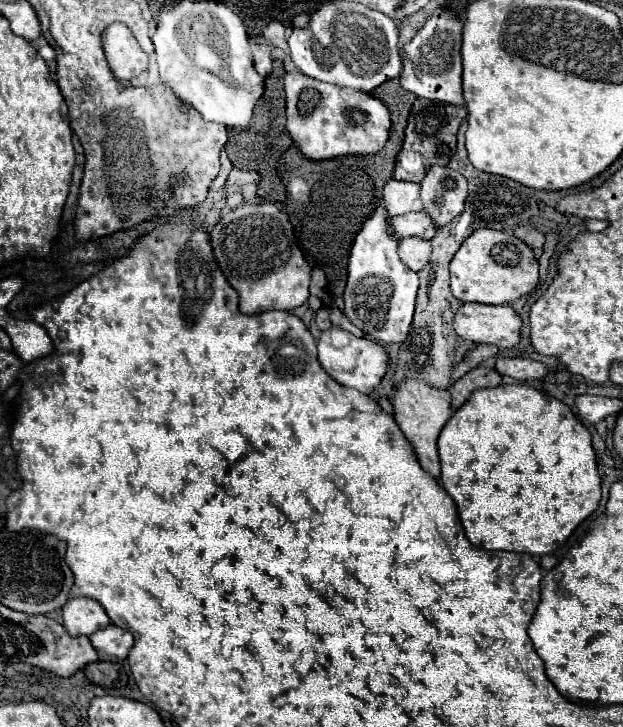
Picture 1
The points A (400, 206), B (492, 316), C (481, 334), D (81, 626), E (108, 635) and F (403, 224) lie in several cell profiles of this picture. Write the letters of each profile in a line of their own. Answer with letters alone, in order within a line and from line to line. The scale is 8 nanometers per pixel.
A
B C
D
E
F

